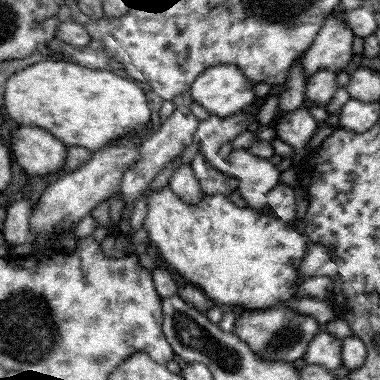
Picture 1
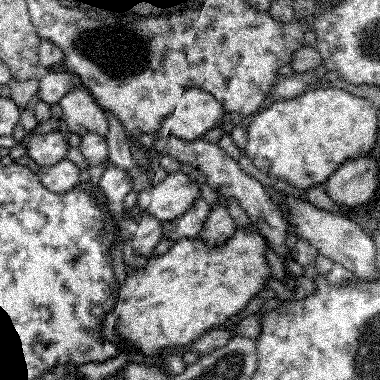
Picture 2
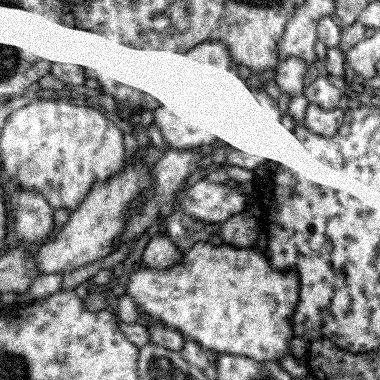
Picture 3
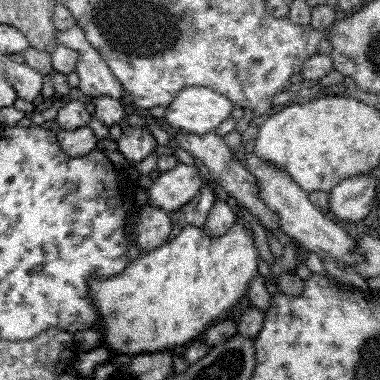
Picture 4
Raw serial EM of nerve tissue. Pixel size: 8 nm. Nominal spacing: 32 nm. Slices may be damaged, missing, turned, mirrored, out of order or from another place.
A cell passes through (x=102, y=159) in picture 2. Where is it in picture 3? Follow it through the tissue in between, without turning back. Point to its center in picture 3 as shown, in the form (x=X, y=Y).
(x=289, y=78)

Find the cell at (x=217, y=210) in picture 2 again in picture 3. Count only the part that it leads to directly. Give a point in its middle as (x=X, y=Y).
(x=159, y=255)

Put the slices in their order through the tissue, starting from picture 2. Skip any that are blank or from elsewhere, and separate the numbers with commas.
2, 1, 4, 3

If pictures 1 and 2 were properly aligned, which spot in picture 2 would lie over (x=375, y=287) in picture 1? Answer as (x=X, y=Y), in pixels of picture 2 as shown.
(x=58, y=360)

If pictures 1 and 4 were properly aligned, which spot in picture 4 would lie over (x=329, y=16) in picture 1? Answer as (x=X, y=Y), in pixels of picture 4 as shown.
(x=96, y=52)

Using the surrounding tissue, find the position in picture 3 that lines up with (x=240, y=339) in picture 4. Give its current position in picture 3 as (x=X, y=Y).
(x=151, y=347)

